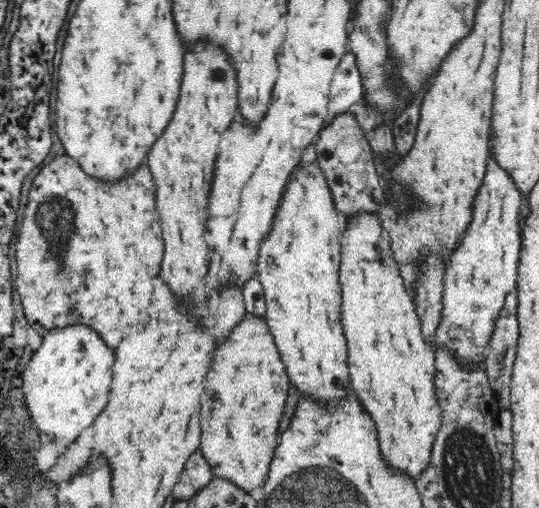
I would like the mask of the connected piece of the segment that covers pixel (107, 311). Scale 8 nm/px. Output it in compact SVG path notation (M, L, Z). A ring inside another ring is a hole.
M67 153L56 156L52 159L52 163L48 163L48 167L44 167L34 177L32 189L28 193L28 205L26 205L24 221L22 221L20 231L18 231L18 247L16 247L18 277L16 277L16 291L18 291L18 295L20 296L27 322L41 338L50 329L64 329L64 327L70 327L70 325L76 325L76 323L83 323L106 341L108 347L116 349L120 345L120 341L124 339L124 329L126 327L134 327L134 325L128 325L128 323L138 323L138 321L146 323L148 321L148 313L146 311L152 301L154 275L159 275L165 249L160 214L156 209L155 193L156 186L152 183L152 173L150 173L148 167L140 167L132 177L124 177L116 185L108 185L108 183L104 185L104 183L96 183L94 179L86 177L86 173L80 171L78 163Z

